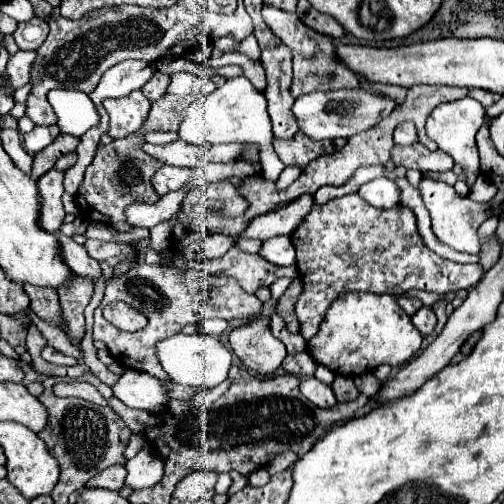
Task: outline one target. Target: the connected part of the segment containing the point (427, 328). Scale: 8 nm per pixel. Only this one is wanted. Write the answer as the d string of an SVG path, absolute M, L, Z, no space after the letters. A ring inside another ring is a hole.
M424 306L424 308L420 308L420 310L412 316L412 324L420 330L422 336L428 336L428 334L434 330L434 326L436 326L436 314L432 312L430 306Z

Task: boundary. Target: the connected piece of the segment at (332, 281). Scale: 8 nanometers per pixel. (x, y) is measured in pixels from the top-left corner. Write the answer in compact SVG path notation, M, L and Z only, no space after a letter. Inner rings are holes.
M358 194L334 198L324 206L314 204L302 226L292 234L298 270L304 292L296 302L300 334L310 340L328 306L346 292L378 292L402 296L418 288L436 294L450 294L478 284L484 270L480 264L456 264L440 258L422 242L416 230L416 216L406 206L378 210Z

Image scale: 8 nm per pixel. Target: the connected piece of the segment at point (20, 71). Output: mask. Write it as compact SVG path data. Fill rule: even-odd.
M18 50L8 60L8 84L12 88L20 88L30 80L30 70L34 60L36 60L36 50Z

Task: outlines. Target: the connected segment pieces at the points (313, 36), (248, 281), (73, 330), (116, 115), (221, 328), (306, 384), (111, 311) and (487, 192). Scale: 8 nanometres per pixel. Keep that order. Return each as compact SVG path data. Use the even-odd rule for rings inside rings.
M264 4L264 8L262 8L262 16L264 16L266 24L272 28L272 32L294 54L294 82L292 82L292 90L290 90L294 98L314 92L314 90L338 90L338 88L358 88L360 86L360 80L356 78L356 74L352 74L352 70L348 70L348 66L340 66L340 62L336 62L336 58L332 58L334 44L332 44L330 36L310 30L308 26L304 26L304 22L300 22L300 18L296 14L276 10L268 4Z
M232 246L222 258L208 260L204 264L192 264L194 270L208 270L216 276L234 276L246 292L256 292L262 286L270 286L282 276L298 276L296 266L282 268L264 262L258 254L248 254L238 246Z
M72 278L70 286L60 288L60 306L66 322L66 332L76 342L84 336L84 308L94 292L94 282L90 278Z
M134 90L128 96L116 100L106 98L102 100L102 106L110 116L110 138L124 138L138 132L150 112L150 102L144 98L142 90Z
M214 318L214 320L202 320L202 322L198 322L196 326L198 326L200 330L204 330L204 334L208 332L208 336L220 336L222 332L226 332L228 322Z
M314 376L304 378L304 380L300 382L300 392L302 392L310 402L314 402L314 404L320 406L320 408L332 408L334 404L338 404L338 400L336 400L332 388L330 388L328 384L320 382L320 380L314 378Z
M112 302L104 308L104 318L114 324L120 330L128 330L128 332L136 332L140 328L146 326L146 318L144 314L140 314L136 308L128 306L126 302Z
M482 174L476 178L476 184L472 186L468 198L474 200L474 202L490 202L494 196L496 196L498 188L494 186L494 182L482 178Z

